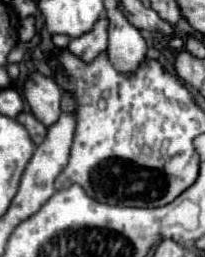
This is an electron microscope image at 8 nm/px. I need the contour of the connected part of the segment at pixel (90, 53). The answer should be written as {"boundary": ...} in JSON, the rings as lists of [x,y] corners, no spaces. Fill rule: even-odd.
{"boundary":[[[101,18],[89,34],[73,38],[71,44],[67,46],[69,52],[73,52],[85,62],[91,62],[105,48],[107,48],[107,18]]]}

